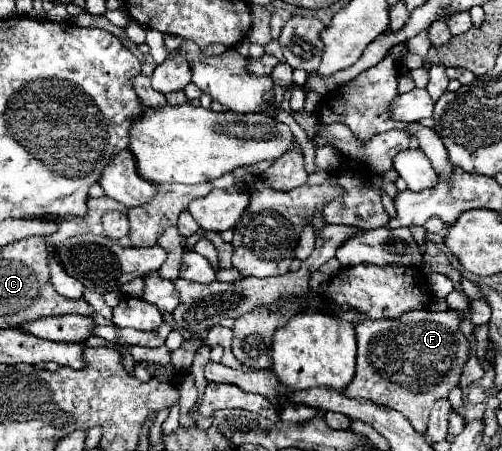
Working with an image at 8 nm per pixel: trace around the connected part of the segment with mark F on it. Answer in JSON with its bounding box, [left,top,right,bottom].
[344,310,470,434]

